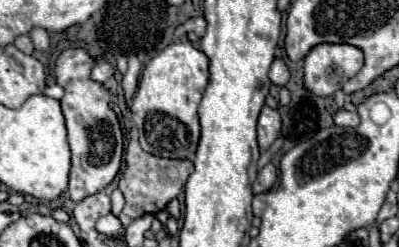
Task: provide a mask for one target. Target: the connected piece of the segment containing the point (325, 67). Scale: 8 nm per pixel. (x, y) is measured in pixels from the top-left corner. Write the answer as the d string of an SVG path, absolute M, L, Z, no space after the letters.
M320 43L304 57L304 85L320 97L330 97L364 65L364 51L346 43Z

